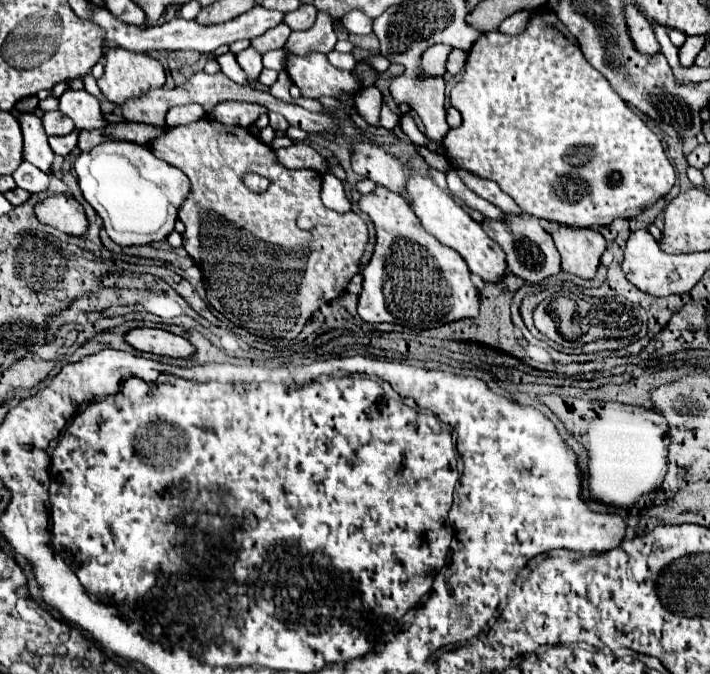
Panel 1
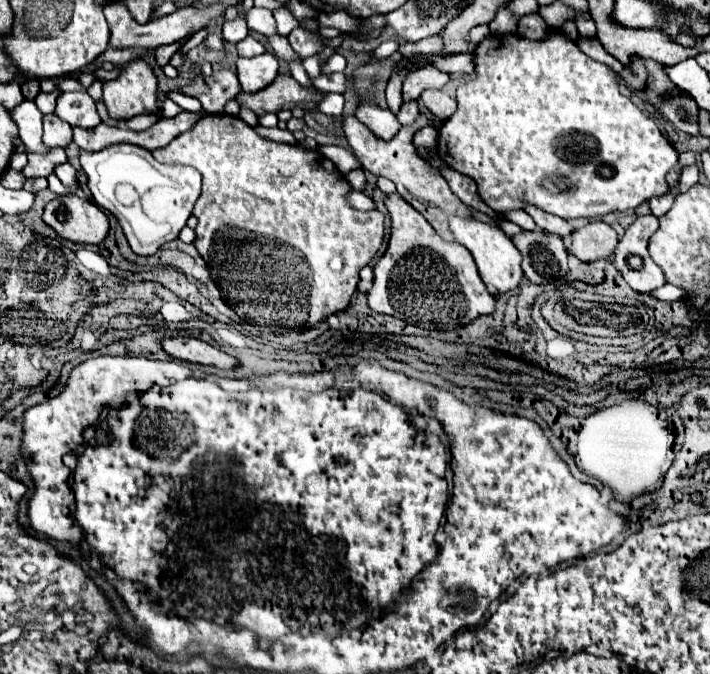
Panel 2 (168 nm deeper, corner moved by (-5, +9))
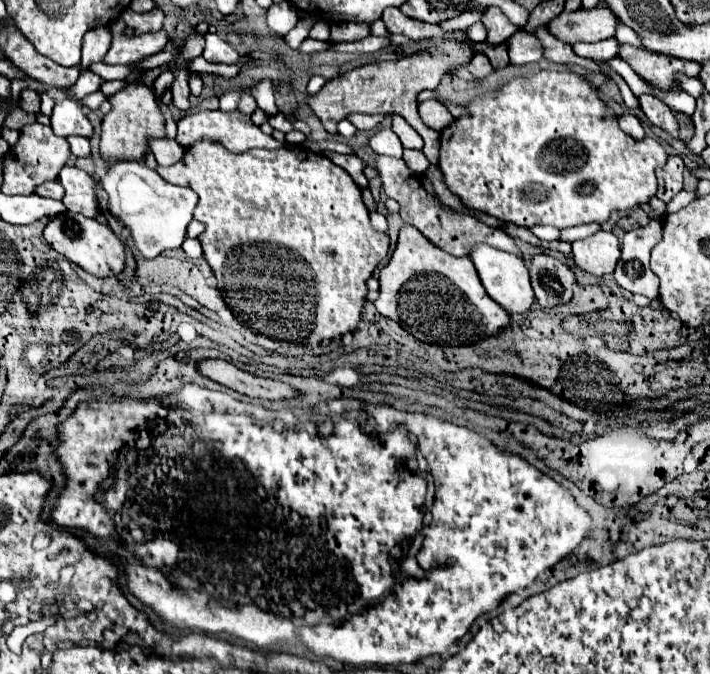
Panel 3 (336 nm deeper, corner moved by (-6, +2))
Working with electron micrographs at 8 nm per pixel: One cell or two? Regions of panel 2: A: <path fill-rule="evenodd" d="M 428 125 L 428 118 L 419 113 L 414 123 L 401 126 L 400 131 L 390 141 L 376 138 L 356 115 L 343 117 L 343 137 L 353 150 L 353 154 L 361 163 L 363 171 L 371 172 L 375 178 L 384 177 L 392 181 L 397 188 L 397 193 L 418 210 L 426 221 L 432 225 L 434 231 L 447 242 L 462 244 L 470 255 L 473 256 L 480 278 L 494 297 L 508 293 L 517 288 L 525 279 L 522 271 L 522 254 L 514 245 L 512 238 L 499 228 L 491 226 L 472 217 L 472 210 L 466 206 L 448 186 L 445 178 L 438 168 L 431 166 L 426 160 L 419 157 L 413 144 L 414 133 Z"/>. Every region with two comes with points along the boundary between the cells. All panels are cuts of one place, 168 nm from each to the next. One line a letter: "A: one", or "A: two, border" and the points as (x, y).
A: two, border (471, 217), (453, 215), (448, 219), (448, 227), (455, 240)

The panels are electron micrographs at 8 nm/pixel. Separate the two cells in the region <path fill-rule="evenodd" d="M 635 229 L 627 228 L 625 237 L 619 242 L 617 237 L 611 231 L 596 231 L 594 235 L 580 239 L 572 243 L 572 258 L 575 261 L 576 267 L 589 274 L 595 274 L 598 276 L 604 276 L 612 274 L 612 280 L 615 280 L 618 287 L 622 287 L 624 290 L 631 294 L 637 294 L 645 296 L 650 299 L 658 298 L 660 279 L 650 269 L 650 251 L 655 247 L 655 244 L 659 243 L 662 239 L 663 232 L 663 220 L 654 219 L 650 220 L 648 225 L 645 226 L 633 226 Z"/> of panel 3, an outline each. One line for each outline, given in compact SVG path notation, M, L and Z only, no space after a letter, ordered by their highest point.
M650 220L648 225L633 226L635 229L627 228L625 237L620 242L621 257L612 273L612 280L615 280L618 287L631 294L645 296L650 299L658 298L660 279L650 269L650 251L662 239L663 220Z
M596 231L594 235L572 243L576 267L589 274L606 277L614 273L620 257L620 242L611 231Z

